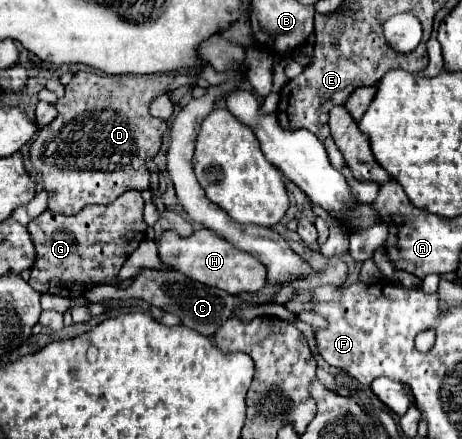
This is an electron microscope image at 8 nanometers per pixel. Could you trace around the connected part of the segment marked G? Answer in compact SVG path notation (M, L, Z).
M126 191L110 205L90 205L70 217L46 209L28 223L28 233L36 247L36 261L28 283L38 293L68 299L82 297L94 285L118 285L120 267L146 237L148 225L142 213L144 199L140 191Z

